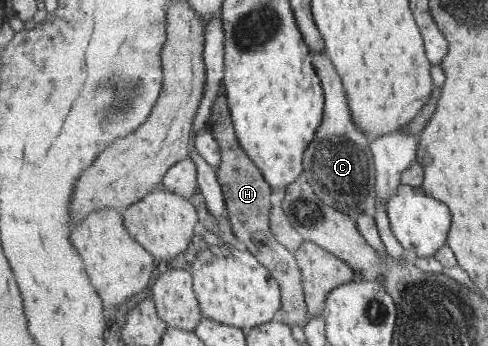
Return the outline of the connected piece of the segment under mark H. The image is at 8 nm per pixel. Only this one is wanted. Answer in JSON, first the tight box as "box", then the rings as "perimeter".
{"box":[209,94,310,328],"perimeter":[[[219,94],[215,104],[212,108],[209,131],[217,139],[222,150],[221,164],[217,168],[217,173],[226,198],[231,229],[237,234],[236,237],[239,238],[241,246],[251,251],[278,280],[282,291],[282,308],[287,314],[283,323],[289,327],[306,328],[310,320],[304,294],[304,276],[295,254],[291,250],[287,250],[281,242],[277,242],[277,238],[271,234],[271,228],[269,228],[269,214],[271,214],[271,206],[273,206],[271,204],[273,186],[269,184],[268,180],[265,180],[264,173],[242,147],[232,121],[228,96]]]}

